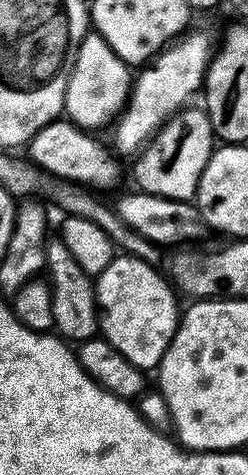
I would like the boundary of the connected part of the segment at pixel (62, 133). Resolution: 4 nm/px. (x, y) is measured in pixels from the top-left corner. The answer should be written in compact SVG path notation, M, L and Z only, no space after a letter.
M67 119L51 121L38 135L34 135L26 146L27 156L32 164L39 169L45 169L53 177L60 177L63 181L75 182L92 191L108 189L120 177L121 162L100 141L95 141L91 132L85 131Z

